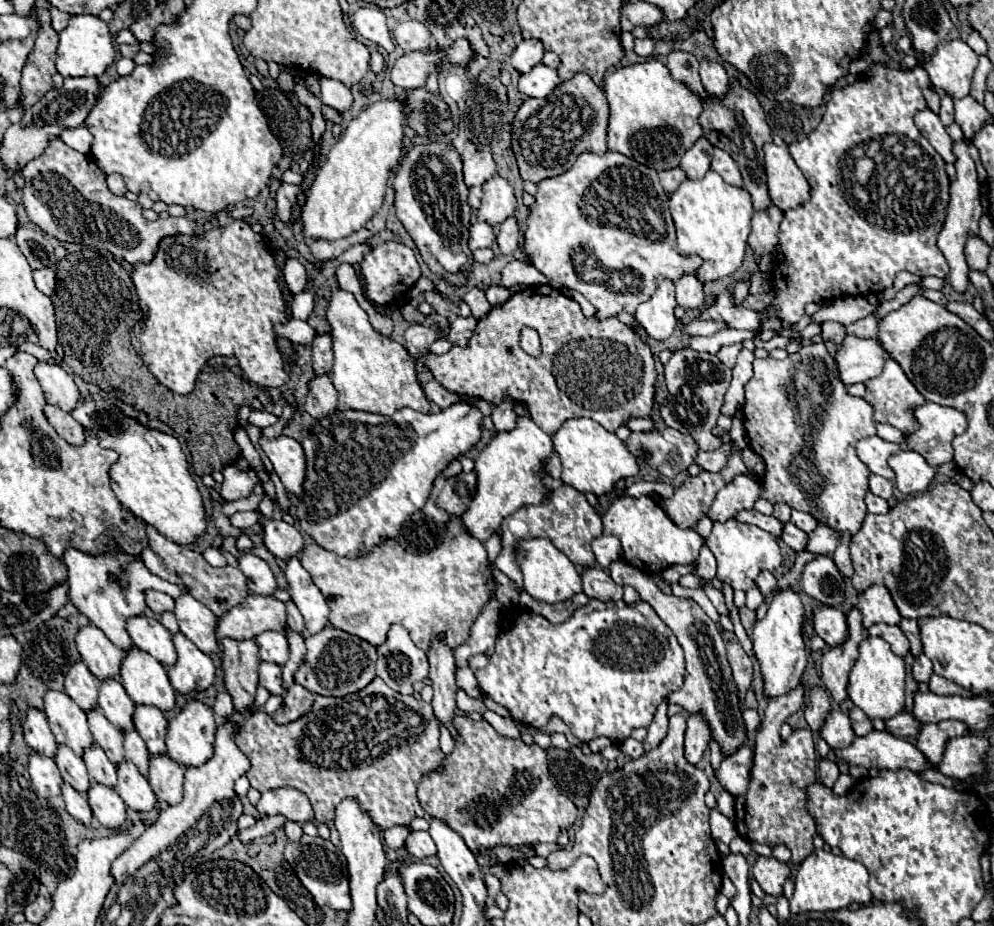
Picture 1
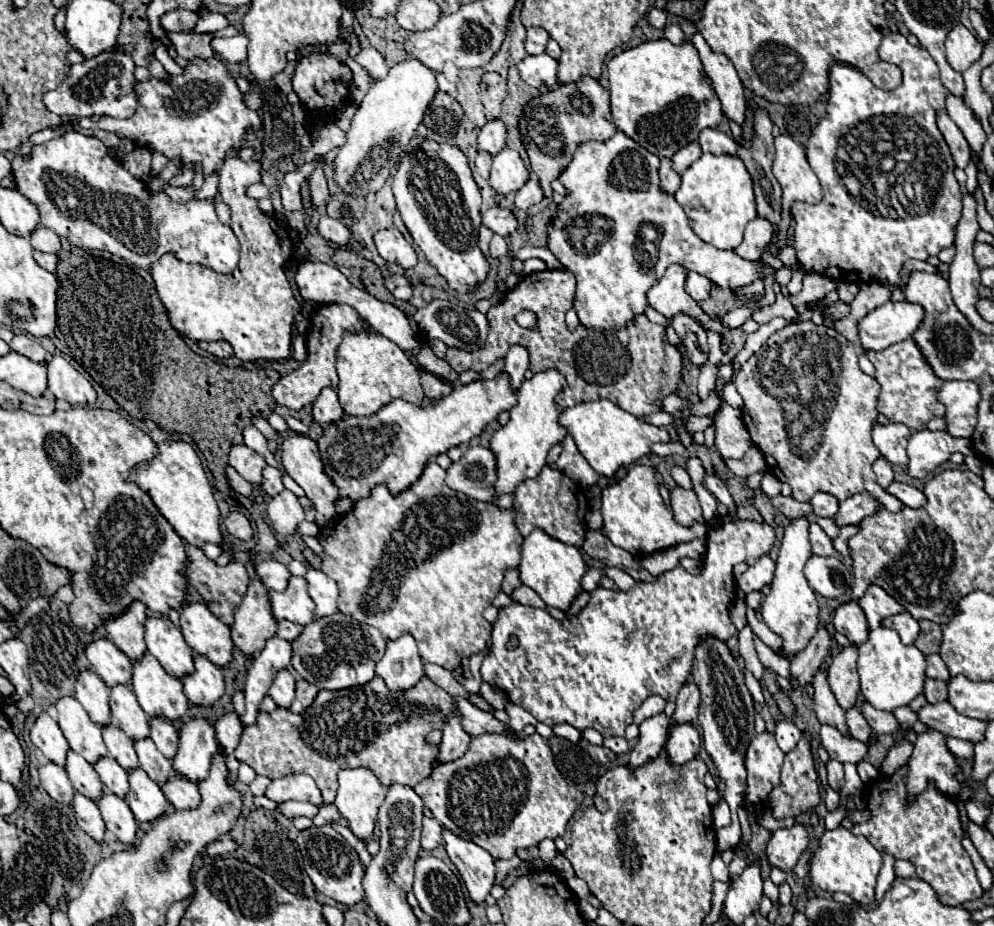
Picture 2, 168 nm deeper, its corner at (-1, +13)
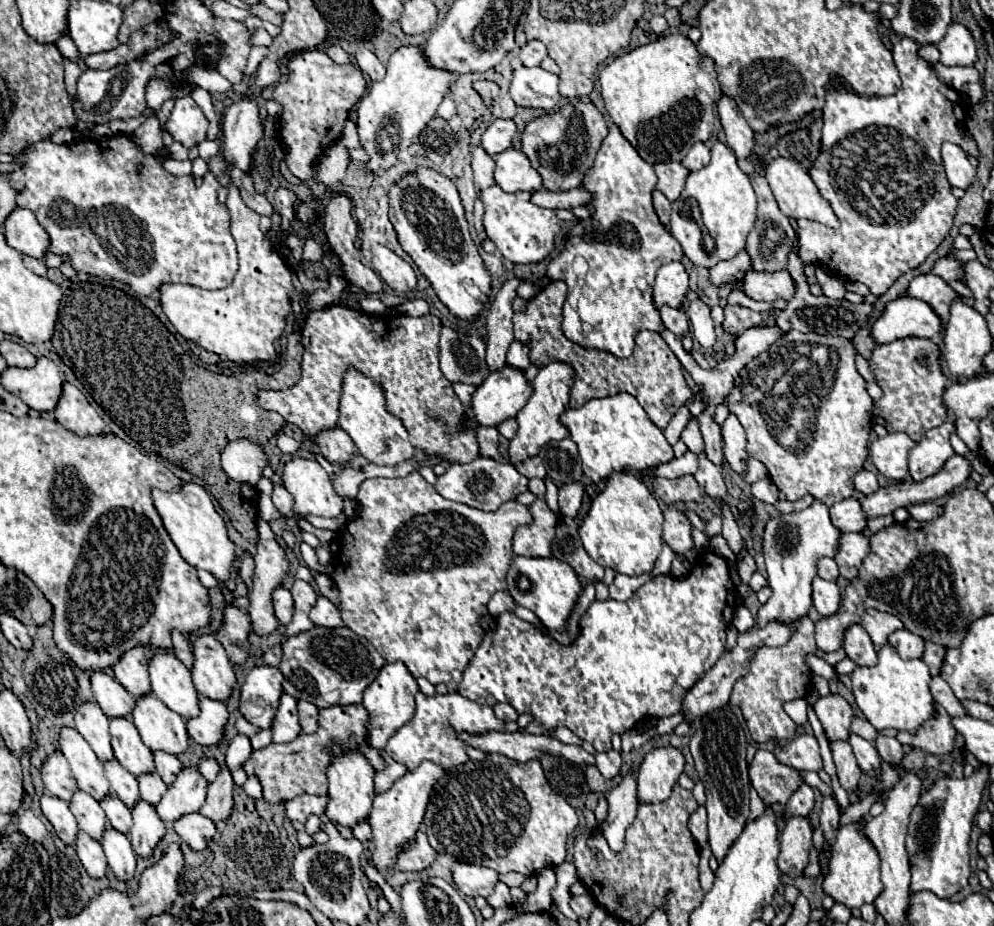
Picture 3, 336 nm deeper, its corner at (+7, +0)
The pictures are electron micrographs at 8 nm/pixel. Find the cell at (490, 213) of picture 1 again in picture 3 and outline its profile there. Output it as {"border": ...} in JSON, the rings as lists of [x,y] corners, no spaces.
{"border":[[[507,148],[495,156],[495,182],[505,192],[519,192],[519,190],[541,190],[541,174],[531,166],[529,158],[517,150]]]}

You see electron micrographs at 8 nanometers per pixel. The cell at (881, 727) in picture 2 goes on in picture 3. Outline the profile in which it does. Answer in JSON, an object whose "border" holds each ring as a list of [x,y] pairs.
{"border":[[[879,736],[875,740],[875,748],[877,748],[877,752],[879,752],[879,756],[881,756],[883,762],[887,762],[891,766],[899,766],[903,762],[905,752],[903,752],[903,746],[901,746],[901,742],[897,738]]]}

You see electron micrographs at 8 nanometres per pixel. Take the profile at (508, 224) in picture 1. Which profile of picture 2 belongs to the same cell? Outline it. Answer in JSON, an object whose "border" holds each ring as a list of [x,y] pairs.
{"border":[[[531,177],[515,195],[513,195],[513,207],[519,211],[527,211],[531,205],[541,203],[543,199],[543,191],[539,187],[537,177]]]}

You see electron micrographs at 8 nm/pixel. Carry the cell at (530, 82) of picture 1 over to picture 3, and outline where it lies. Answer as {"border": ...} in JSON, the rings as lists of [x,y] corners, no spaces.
{"border":[[[521,66],[513,72],[509,94],[517,106],[553,110],[561,100],[559,78],[543,68]]]}

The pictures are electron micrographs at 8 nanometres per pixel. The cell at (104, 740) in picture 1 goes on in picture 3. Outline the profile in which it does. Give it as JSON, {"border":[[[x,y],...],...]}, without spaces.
{"border":[[[109,760],[105,762],[105,772],[107,778],[111,782],[111,790],[113,794],[127,806],[133,808],[141,796],[139,796],[139,786],[137,786],[137,778],[133,778],[133,774],[129,774],[117,760]]]}

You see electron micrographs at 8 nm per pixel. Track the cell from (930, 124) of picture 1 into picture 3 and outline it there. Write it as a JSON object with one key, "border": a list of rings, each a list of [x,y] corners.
{"border":[[[945,142],[941,154],[943,154],[943,164],[945,164],[949,184],[955,188],[967,190],[975,182],[975,174],[977,174],[975,166],[969,162],[967,154],[951,142]]]}

